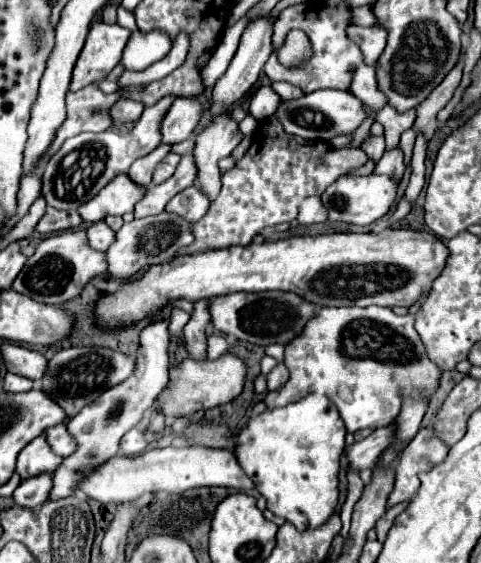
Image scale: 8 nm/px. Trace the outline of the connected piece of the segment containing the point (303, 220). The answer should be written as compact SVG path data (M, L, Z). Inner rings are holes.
M311 196L305 198L305 202L301 202L299 206L299 214L297 214L299 224L315 224L315 222L325 222L325 208L321 206L321 198L319 196Z

